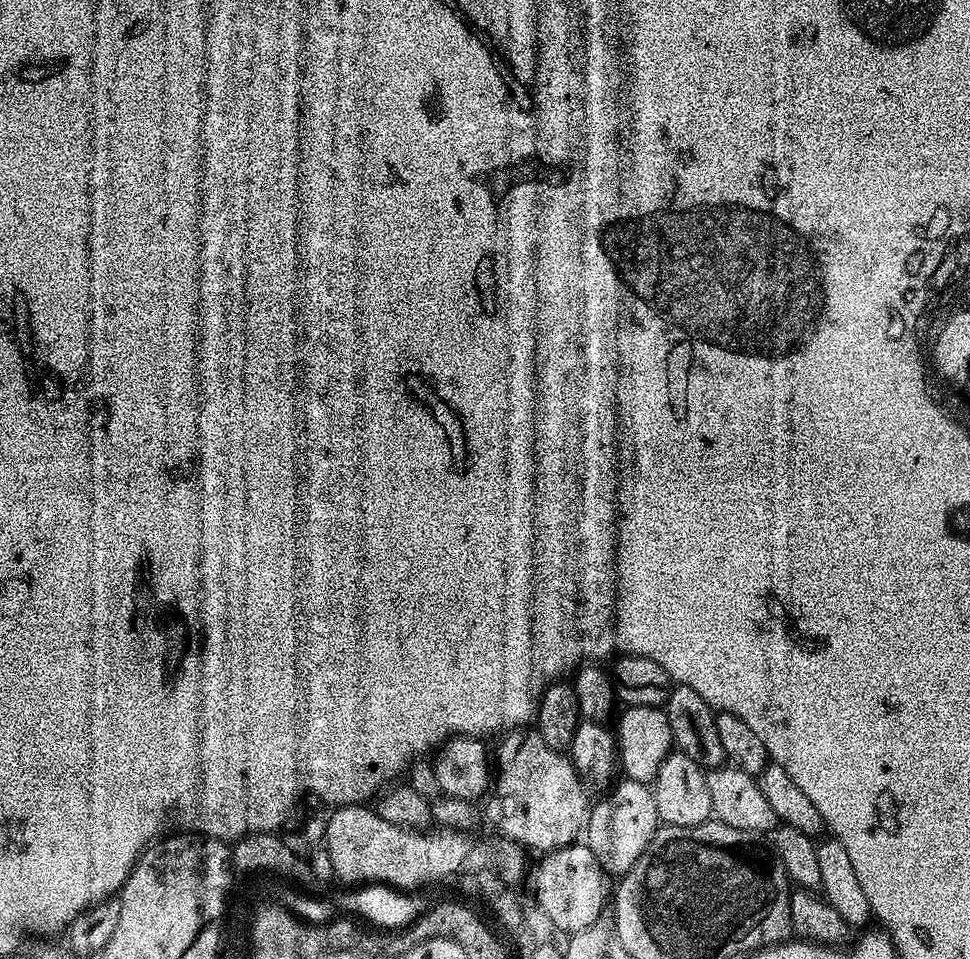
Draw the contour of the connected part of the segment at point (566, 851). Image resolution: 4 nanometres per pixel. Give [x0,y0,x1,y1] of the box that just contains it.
[530,842,610,933]

